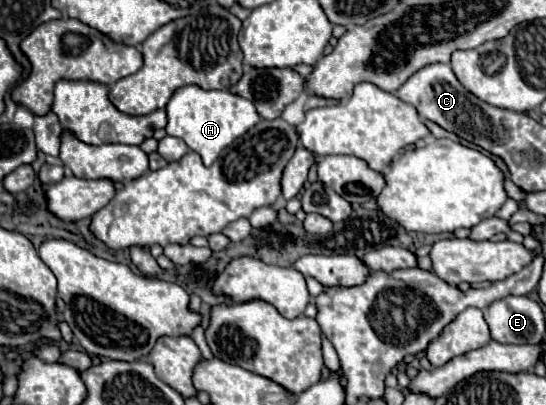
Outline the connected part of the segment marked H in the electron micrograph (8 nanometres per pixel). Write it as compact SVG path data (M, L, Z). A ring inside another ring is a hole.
M185 85L177 89L171 95L165 111L167 135L183 139L189 149L201 155L205 165L211 165L227 145L245 135L259 121L259 113L257 109L253 109L251 101L245 101L243 97L237 97L229 91L205 91L197 85Z

